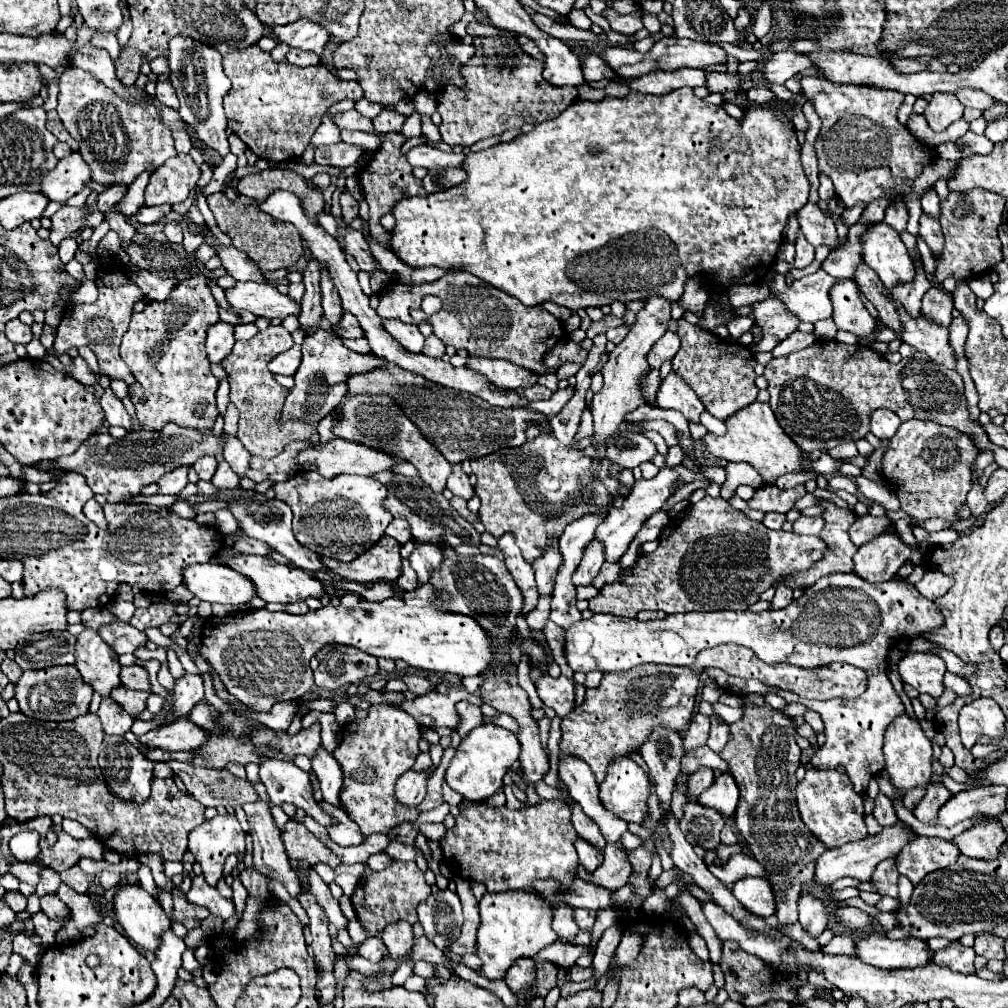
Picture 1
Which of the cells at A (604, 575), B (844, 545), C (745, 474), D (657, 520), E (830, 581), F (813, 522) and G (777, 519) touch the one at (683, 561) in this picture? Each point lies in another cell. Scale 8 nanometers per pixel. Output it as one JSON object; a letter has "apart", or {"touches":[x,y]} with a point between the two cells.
{"A":{"touches":[611,582]},"B":{"touches":[815,562]},"C":{"touches":[723,498]},"D":{"touches":[667,523]},"E":{"touches":[707,611]},"F":{"touches":[805,534]},"G":{"touches":[770,527]}}

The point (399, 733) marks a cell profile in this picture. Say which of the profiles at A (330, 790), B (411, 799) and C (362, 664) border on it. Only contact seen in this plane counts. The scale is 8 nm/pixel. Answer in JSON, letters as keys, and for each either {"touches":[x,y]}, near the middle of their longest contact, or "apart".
{"A":{"touches":[342,777]},"B":{"touches":[395,794]},"C":"apart"}

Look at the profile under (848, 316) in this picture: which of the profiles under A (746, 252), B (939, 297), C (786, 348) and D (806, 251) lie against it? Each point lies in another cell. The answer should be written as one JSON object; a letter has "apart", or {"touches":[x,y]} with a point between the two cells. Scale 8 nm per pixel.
{"A":"apart","B":"apart","C":"apart","D":"apart"}

